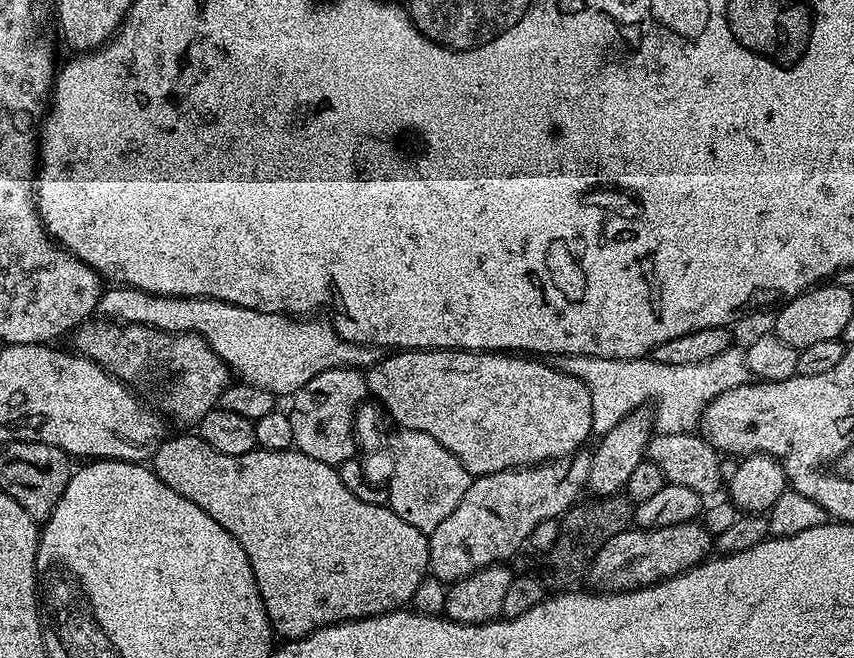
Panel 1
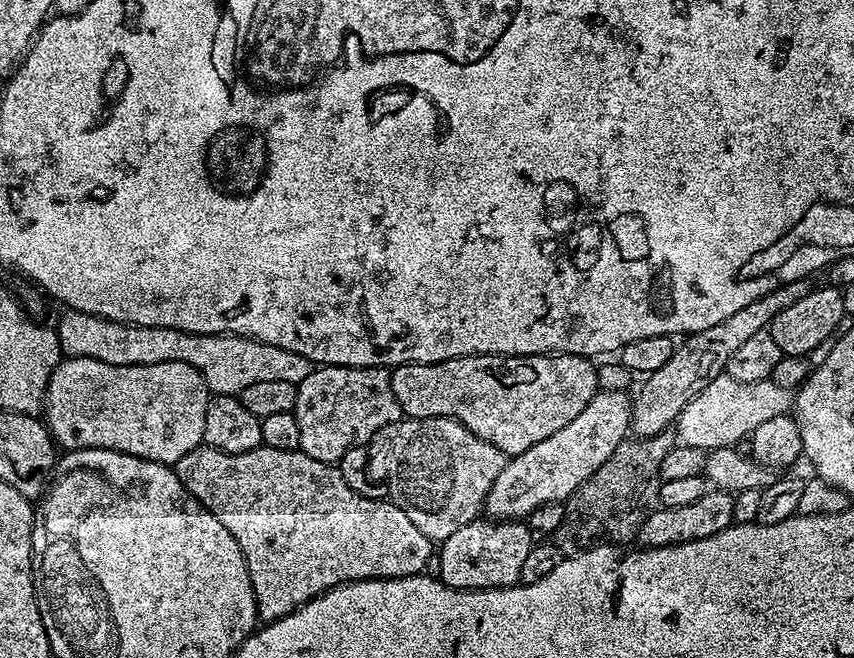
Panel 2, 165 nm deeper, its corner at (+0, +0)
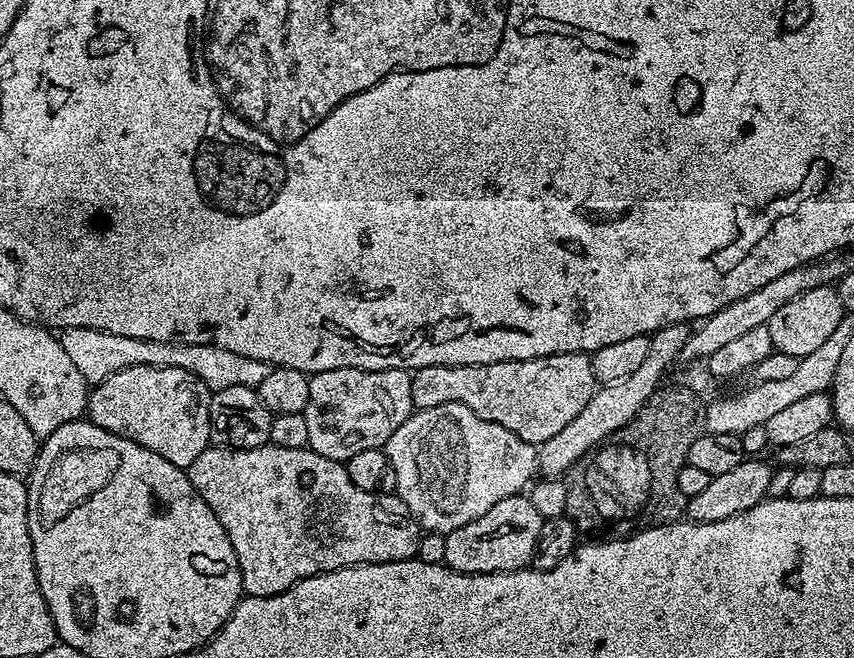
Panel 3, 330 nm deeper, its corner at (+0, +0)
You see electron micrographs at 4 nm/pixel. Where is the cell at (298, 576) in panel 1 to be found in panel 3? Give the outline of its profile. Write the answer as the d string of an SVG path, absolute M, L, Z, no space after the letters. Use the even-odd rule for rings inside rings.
M263 444L260 448L221 448L210 446L186 469L188 481L194 486L194 490L214 510L214 518L222 522L222 530L230 538L230 546L234 546L234 554L238 558L238 566L242 570L242 582L245 593L249 596L273 596L279 592L286 591L290 586L294 586L300 580L305 580L311 576L317 576L323 572L333 572L339 568L351 568L353 564L381 564L382 562L402 562L413 559L420 545L422 529L410 514L410 510L401 502L399 496L395 494L385 494L382 492L371 492L361 490L350 482L350 474L347 467L341 461L322 458L322 454L312 451L311 448L299 448L298 450L286 450L282 446L273 444Z

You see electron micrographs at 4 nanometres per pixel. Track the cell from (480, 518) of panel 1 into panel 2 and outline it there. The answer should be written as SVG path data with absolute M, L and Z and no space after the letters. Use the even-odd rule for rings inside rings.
M596 391L594 398L590 398L590 402L586 402L586 410L582 410L582 414L578 414L578 418L574 418L574 422L570 422L567 426L562 426L562 430L550 434L550 438L538 442L538 446L530 446L530 450L511 457L505 463L502 474L498 474L498 478L494 478L494 486L490 486L486 505L487 515L493 520L523 521L534 510L538 510L538 506L546 506L546 502L567 501L575 488L582 486L582 482L586 482L586 478L590 478L590 474L594 474L594 470L598 470L598 466L602 466L602 462L609 460L614 454L614 450L618 450L618 446L629 435L632 427L633 397L628 395L627 391Z

